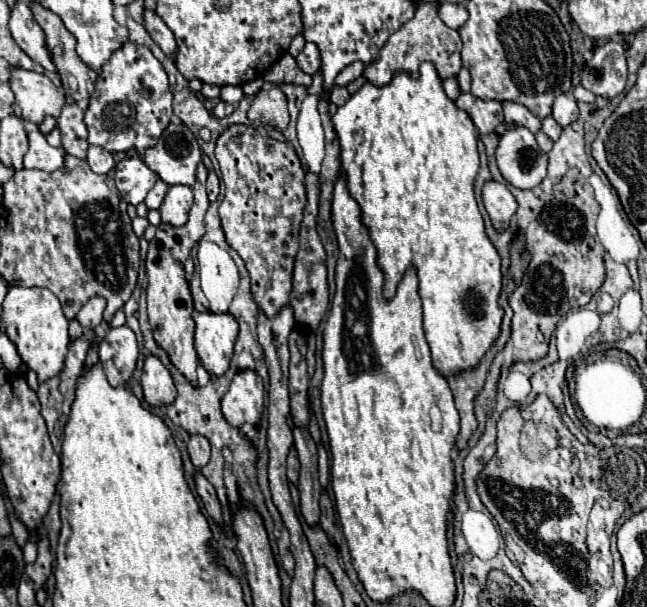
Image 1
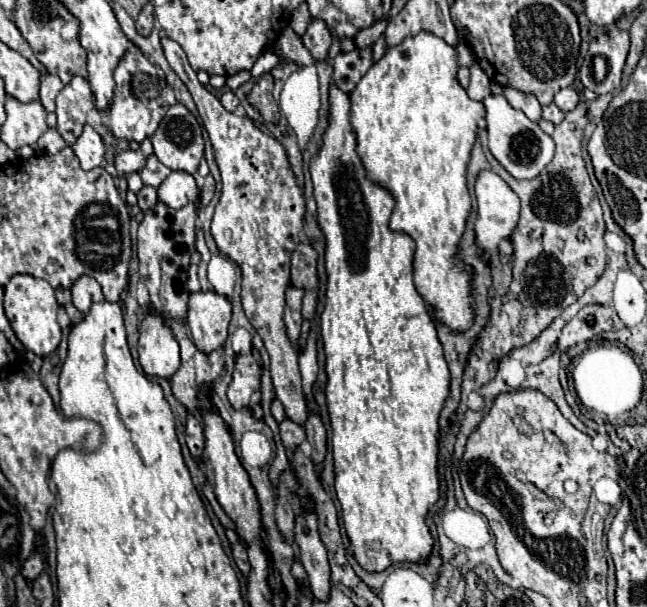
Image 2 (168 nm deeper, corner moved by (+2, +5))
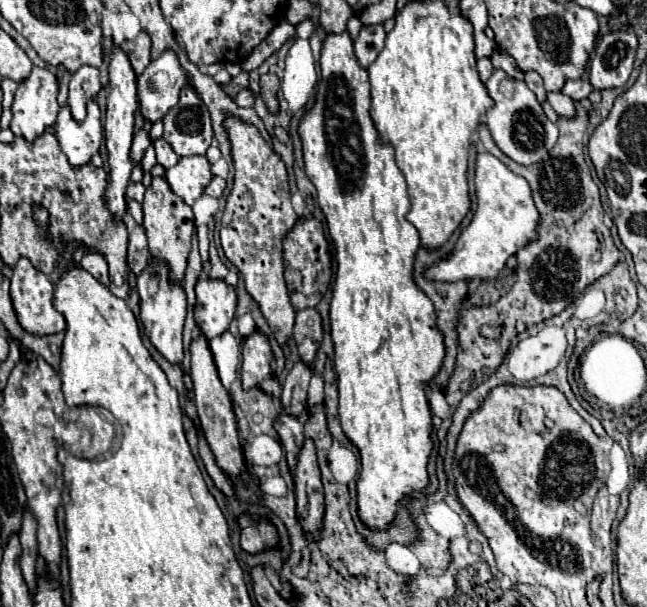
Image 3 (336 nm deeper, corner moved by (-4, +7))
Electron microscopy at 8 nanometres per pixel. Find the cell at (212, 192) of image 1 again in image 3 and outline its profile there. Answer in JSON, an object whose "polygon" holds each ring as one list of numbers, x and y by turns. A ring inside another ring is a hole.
{"polygon":[[214,176,214,178,212,178,212,182,206,186,206,194,208,194,208,196,214,196,214,198,220,198,220,196,222,196,222,192,224,192,224,188,226,188,224,178]]}

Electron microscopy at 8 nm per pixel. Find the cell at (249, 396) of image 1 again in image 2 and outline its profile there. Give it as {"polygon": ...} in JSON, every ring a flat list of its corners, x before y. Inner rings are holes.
{"polygon":[[238,354,236,358,236,368,232,372,232,382,228,388,228,400,232,408,240,410,248,406,250,394,254,388,260,386,260,364,254,358,254,354]]}

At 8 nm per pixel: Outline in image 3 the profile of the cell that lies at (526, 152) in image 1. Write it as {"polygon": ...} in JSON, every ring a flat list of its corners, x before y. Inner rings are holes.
{"polygon":[[494,70,494,74,486,82,486,88,490,98,494,100,494,106,486,112,486,124,492,132,496,146,520,166,532,166,542,162,558,140,558,128,546,118,534,92,530,92,524,82,510,78,504,70]]}

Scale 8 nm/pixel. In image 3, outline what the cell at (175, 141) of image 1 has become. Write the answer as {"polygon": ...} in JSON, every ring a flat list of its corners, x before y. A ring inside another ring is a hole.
{"polygon":[[184,88,180,92,180,102,170,108,162,122,162,138,180,158,206,154,212,142,212,122,206,106,198,100,192,88]]}

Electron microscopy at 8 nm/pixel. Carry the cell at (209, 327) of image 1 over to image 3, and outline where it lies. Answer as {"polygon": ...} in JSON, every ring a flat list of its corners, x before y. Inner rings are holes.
{"polygon":[[198,280,194,318,202,334,212,340,228,330,236,314,236,290,224,280]]}

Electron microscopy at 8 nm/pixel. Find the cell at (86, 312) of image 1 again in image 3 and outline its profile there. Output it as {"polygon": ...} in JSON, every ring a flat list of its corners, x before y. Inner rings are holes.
{"polygon":[[86,254,84,258,82,258,82,262,80,262,80,266,88,272,88,274,92,274,98,282,102,282,102,284,110,284,110,280,108,280,108,264,106,264,106,260,102,258,102,256,98,256,98,254]]}

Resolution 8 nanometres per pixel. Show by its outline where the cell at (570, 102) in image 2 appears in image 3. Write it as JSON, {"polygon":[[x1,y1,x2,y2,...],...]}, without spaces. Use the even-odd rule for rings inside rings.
{"polygon":[[568,80,568,82,564,84,564,88,562,88,562,94,570,96,574,102,578,102,578,100,582,100,582,98,588,98,588,94,590,94,592,90,594,90,592,84,586,82,586,80]]}

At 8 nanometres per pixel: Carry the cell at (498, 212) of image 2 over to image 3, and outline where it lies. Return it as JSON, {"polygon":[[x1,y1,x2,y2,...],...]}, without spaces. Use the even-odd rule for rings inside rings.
{"polygon":[[480,152,476,158,476,196,478,208,470,226,462,230,450,256,426,270,426,278,444,282,496,278,508,256,516,254,522,244,534,240,538,210,532,202,528,182,522,176,510,172,498,158,488,152]]}

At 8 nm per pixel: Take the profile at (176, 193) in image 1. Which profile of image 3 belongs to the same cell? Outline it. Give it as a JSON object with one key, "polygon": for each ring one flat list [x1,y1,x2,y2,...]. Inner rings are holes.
{"polygon":[[188,156,166,172,166,180,176,196,192,206,202,194,206,184,212,180,210,164,206,156]]}

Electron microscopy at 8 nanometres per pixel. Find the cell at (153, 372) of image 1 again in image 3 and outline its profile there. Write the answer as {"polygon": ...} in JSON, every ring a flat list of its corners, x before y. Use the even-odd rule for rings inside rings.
{"polygon":[[154,258,148,260,148,268,138,276,140,294,140,320,144,334,154,344,154,348,172,364,182,362,182,330,186,320,186,294,180,286,168,282,168,268,158,264]]}

